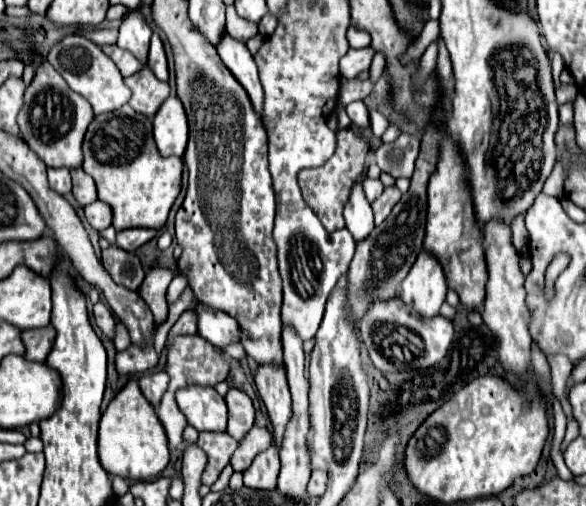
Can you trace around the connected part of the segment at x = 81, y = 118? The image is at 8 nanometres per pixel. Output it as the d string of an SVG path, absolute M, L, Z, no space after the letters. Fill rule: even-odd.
M42 61L36 69L32 83L24 91L24 105L18 113L18 127L28 147L46 163L46 167L80 167L82 165L82 139L94 113L90 103L78 93L70 91L62 75Z

